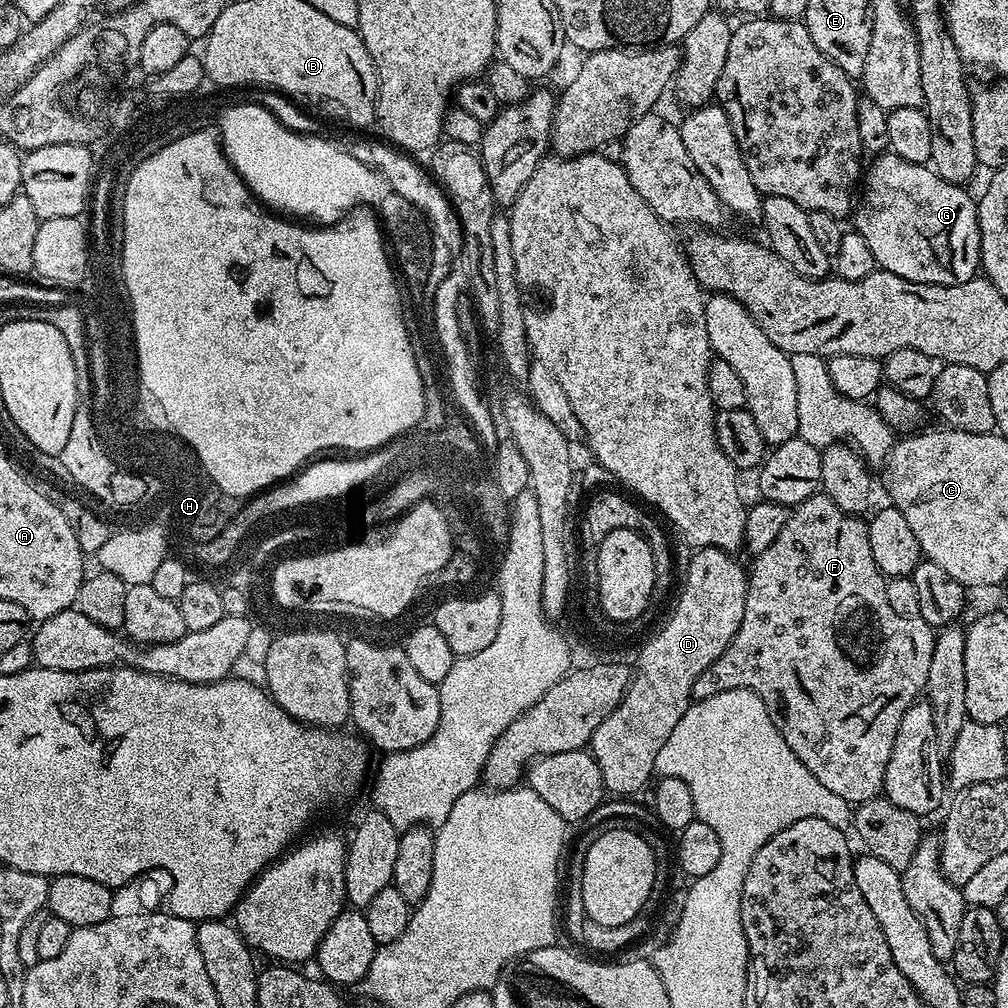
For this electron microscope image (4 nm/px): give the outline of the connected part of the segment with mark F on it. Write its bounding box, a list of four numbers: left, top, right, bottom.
[693,494,936,806]

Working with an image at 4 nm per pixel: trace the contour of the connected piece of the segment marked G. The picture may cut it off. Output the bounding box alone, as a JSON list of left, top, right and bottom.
[854,150,981,284]

